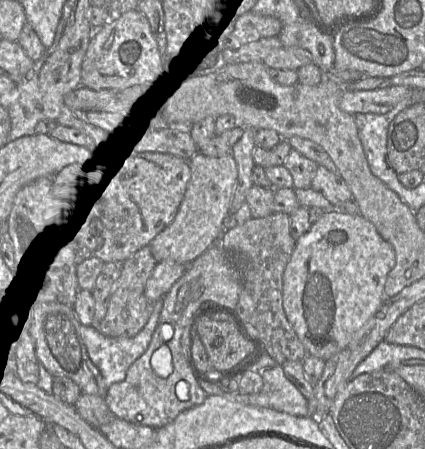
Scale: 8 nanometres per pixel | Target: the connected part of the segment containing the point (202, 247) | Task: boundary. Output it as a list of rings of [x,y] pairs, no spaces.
[[[198,152],[189,164],[191,178],[174,220],[148,245],[157,263],[173,261],[188,266],[218,242],[225,230],[237,179],[235,160],[232,155],[213,158]]]

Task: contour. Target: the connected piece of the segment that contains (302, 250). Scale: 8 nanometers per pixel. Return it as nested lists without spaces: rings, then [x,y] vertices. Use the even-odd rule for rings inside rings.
[[[325,212],[318,221],[311,225],[308,232],[296,240],[294,251],[283,275],[283,308],[290,325],[304,345],[308,355],[321,358],[326,362],[349,345],[354,334],[376,314],[383,302],[388,299],[384,294],[384,285],[388,273],[394,268],[395,264],[396,256],[393,246],[384,240],[378,233],[376,227],[361,214],[353,215],[339,212]]]

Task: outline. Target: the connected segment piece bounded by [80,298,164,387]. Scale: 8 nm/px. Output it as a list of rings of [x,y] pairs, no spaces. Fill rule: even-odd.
[[[164,298],[152,304],[152,312],[143,329],[134,337],[111,338],[103,335],[97,326],[81,325],[80,332],[91,361],[100,370],[107,387],[125,379],[129,367],[147,350],[152,335],[158,325],[159,317],[163,308]]]

